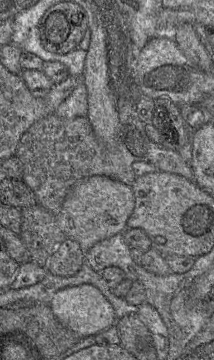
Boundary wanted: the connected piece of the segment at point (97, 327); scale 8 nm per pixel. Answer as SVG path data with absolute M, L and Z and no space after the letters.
M80 284L57 291L50 308L56 319L81 338L95 336L114 326L117 316L101 291L91 284Z

